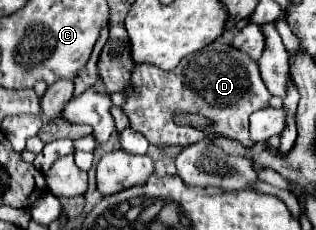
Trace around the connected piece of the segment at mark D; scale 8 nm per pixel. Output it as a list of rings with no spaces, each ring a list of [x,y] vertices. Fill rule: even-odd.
[[[221,38],[205,46],[203,50],[183,58],[171,72],[163,72],[153,66],[135,66],[131,82],[123,88],[123,94],[127,96],[127,100],[121,110],[129,116],[129,128],[141,132],[153,146],[189,146],[209,132],[219,132],[231,140],[241,142],[245,148],[253,148],[253,140],[247,132],[249,116],[255,110],[267,108],[271,98],[267,86],[259,76],[257,62],[245,58],[245,54],[233,50],[229,42]],[[179,110],[207,116],[213,120],[213,126],[205,132],[195,132],[189,126],[177,126],[175,116]]]

